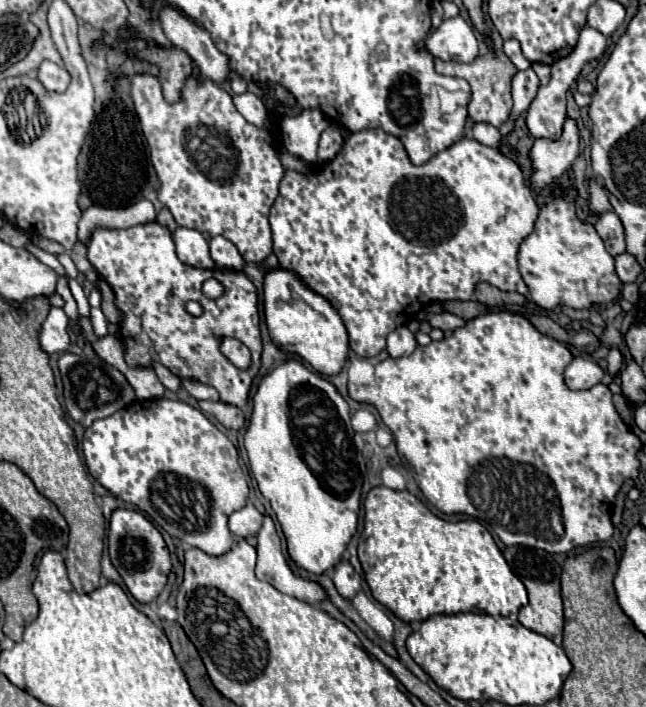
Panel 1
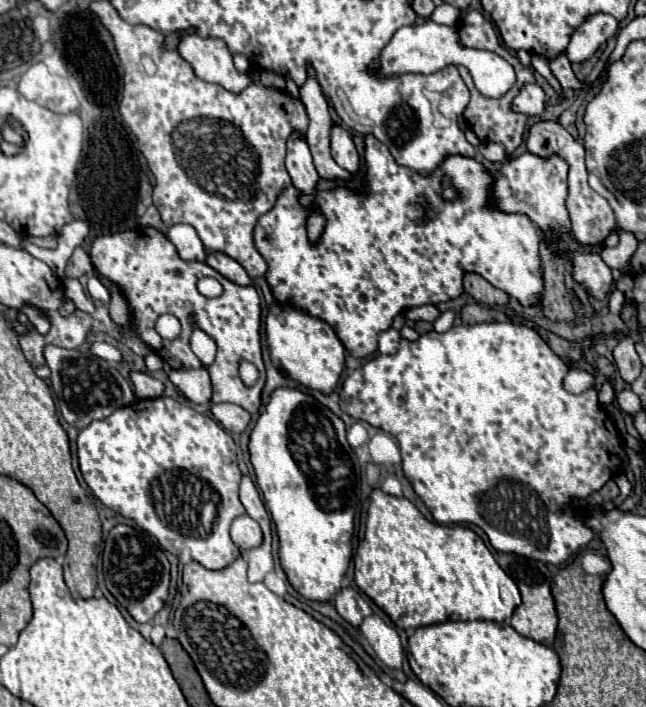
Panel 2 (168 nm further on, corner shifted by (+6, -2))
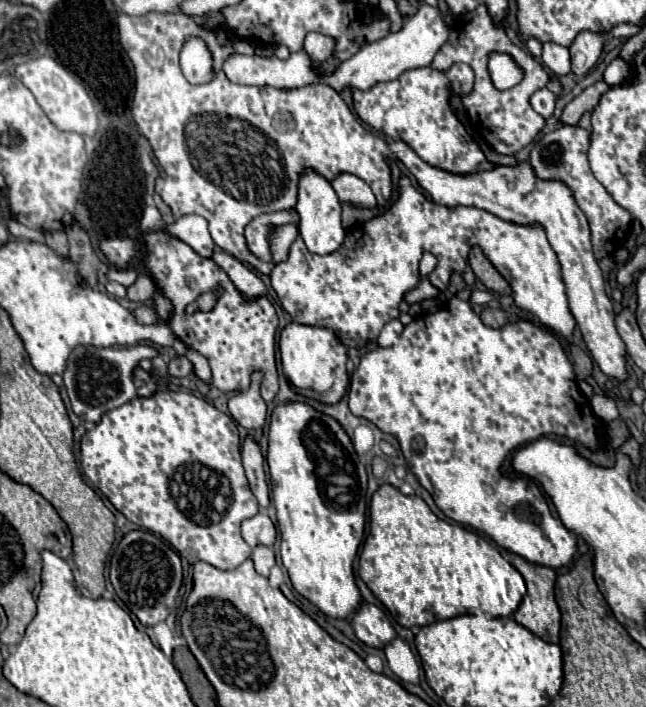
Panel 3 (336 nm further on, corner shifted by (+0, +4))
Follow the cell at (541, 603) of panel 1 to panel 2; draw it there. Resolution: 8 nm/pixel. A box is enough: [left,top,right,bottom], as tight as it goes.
[499,554,557,646]

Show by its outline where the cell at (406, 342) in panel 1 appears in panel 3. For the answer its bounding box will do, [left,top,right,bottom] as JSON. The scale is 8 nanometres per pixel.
[377,320,403,346]

